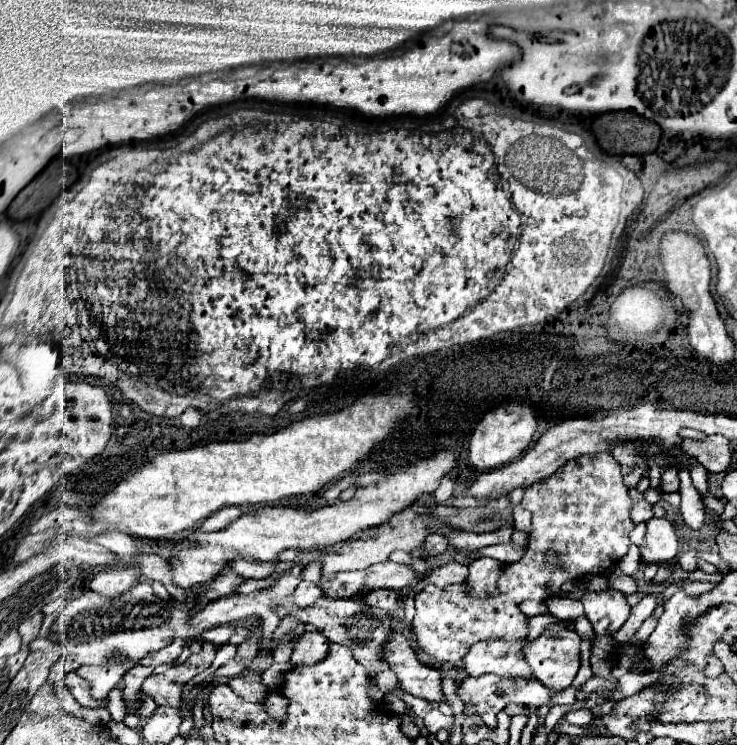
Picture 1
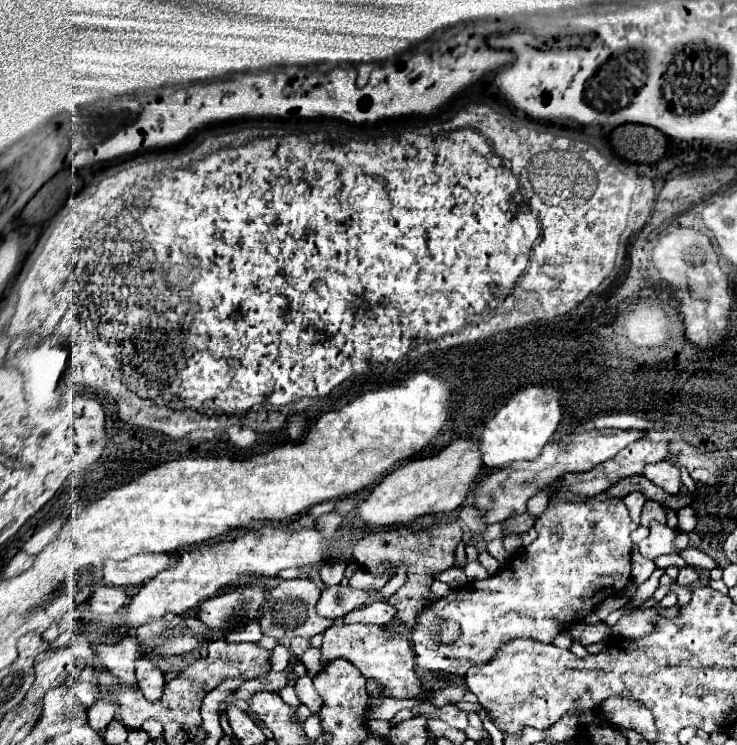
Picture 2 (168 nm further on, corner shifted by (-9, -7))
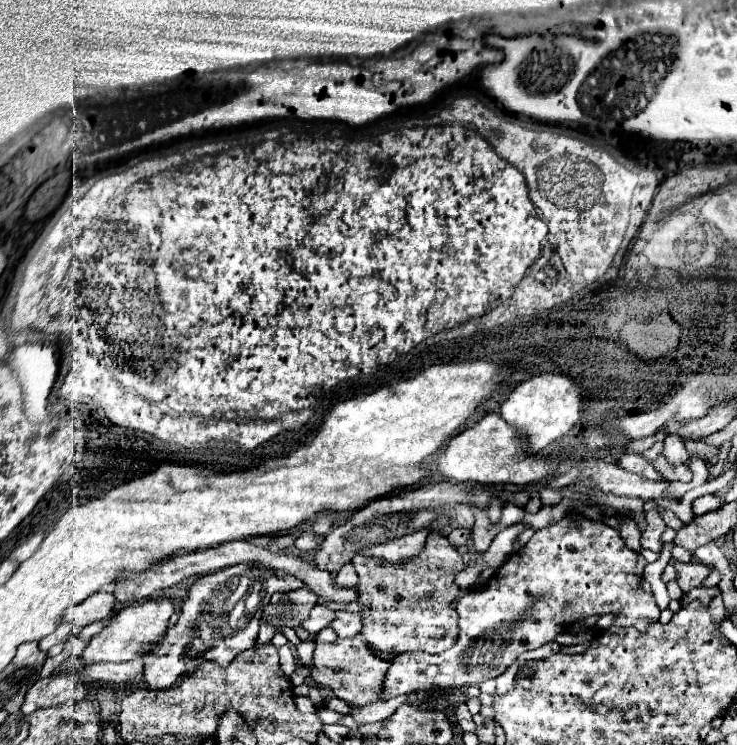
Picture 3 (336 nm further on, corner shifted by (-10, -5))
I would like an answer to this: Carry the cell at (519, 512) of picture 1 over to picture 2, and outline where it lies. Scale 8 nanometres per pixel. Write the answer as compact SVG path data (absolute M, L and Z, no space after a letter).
M539 493L539 495L535 495L535 497L527 503L527 513L531 513L531 515L541 515L541 513L547 509L547 503L549 503L549 497L543 495L543 493Z

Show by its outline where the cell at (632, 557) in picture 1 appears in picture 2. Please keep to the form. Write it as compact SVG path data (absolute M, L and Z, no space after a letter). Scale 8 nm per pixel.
M633 553L631 557L631 563L633 563L633 571L631 571L631 577L635 583L643 583L653 571L655 571L655 563L645 559L643 555L639 553Z

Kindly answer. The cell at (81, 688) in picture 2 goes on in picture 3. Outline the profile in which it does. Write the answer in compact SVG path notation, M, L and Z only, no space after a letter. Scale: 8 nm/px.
M68 671L60 673L60 675L52 675L48 679L36 681L30 687L20 711L24 715L30 715L32 711L36 711L40 707L52 707L56 703L70 700L82 701L85 699L87 691L87 687L84 684L78 684L78 679Z

